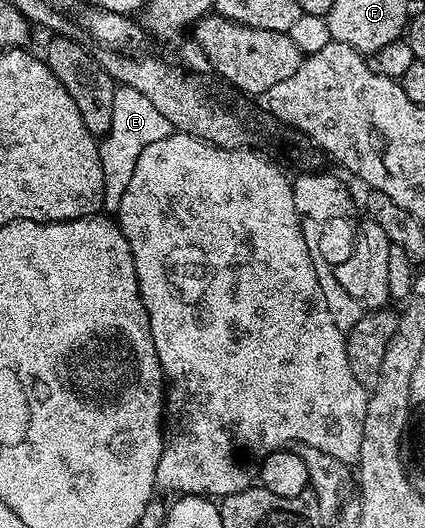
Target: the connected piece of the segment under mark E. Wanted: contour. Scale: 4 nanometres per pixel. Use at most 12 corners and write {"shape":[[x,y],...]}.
{"shape":[[118,86],[102,138],[104,205],[116,214],[139,153],[174,132],[143,93]]}

